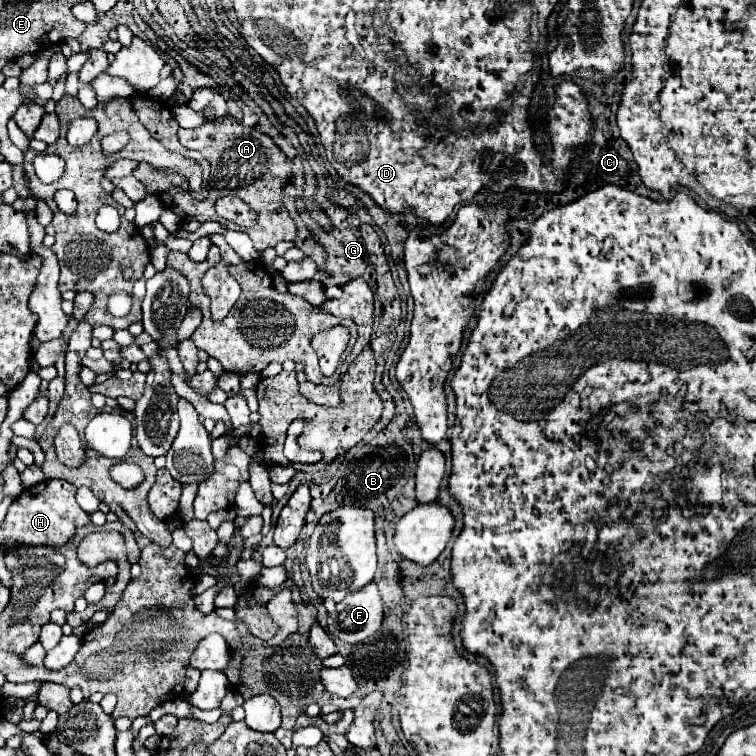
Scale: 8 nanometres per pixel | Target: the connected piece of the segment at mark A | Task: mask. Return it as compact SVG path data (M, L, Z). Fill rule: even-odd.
M226 116L224 120L206 122L198 128L194 128L194 130L182 128L178 132L178 140L184 148L202 146L202 154L210 164L208 198L204 201L198 201L190 194L182 194L178 191L178 188L170 188L161 194L161 200L166 208L170 208L178 214L183 222L190 221L191 216L194 220L205 222L210 220L210 216L204 216L207 206L210 210L206 212L212 212L216 198L234 194L234 196L242 198L258 216L258 224L254 228L248 228L250 232L246 232L252 238L258 252L260 252L262 244L272 244L272 242L296 238L294 220L284 210L284 204L282 204L282 198L280 198L280 194L284 192L284 186L290 180L290 162L280 152L280 148L272 142L270 136L262 134L258 128L246 128L246 126L238 124L232 116ZM210 158L222 158L222 162L210 162Z

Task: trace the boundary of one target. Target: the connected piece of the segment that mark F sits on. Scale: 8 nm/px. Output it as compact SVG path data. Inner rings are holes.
M374 582L362 590L346 594L336 606L336 614L328 616L328 632L342 642L358 644L372 636L382 624L382 598Z

